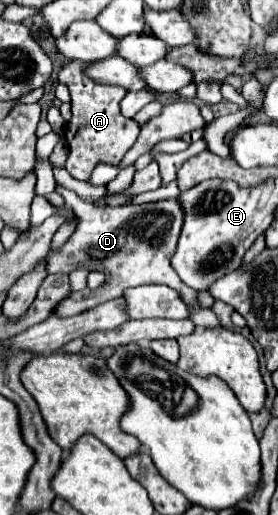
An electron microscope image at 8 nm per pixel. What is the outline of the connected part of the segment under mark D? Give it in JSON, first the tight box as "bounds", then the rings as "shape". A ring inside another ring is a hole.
{"bounds":[47,185,221,327],"shape":[[[57,185],[57,193],[65,197],[65,205],[79,215],[79,229],[69,237],[59,253],[47,257],[49,273],[71,273],[75,269],[101,271],[105,273],[105,283],[95,291],[77,291],[65,297],[53,311],[57,317],[71,317],[93,309],[99,303],[121,297],[125,289],[145,285],[145,283],[165,283],[183,293],[183,299],[191,307],[191,319],[199,327],[221,327],[221,321],[211,309],[201,309],[195,301],[195,291],[183,285],[171,267],[171,257],[175,255],[177,241],[183,229],[183,207],[179,199],[143,203],[143,205],[123,205],[123,207],[97,207],[79,199],[73,191]]]}

